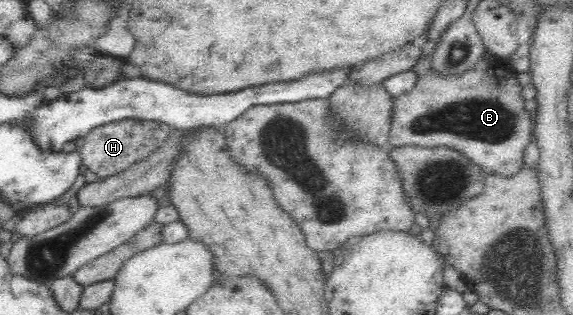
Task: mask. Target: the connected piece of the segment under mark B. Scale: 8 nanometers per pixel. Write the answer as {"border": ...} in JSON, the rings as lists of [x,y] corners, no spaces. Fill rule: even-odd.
{"border":[[[497,57],[481,60],[463,74],[437,74],[430,68],[419,76],[413,90],[397,96],[392,109],[391,128],[388,134],[388,144],[393,147],[425,146],[437,148],[447,146],[465,155],[473,164],[486,173],[497,173],[501,178],[512,177],[525,163],[523,152],[533,141],[533,113],[525,110],[525,100],[522,97],[523,86],[518,81],[516,71],[506,68]]]}

